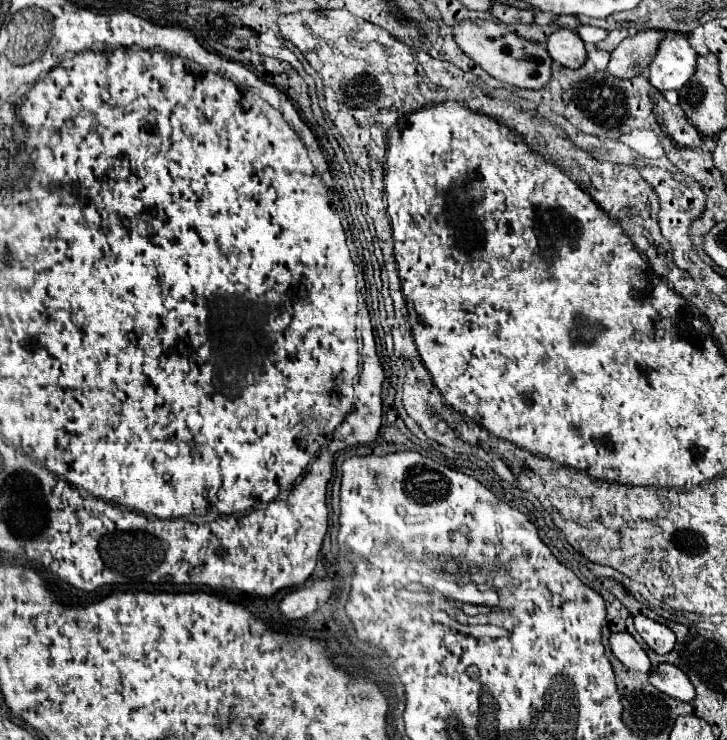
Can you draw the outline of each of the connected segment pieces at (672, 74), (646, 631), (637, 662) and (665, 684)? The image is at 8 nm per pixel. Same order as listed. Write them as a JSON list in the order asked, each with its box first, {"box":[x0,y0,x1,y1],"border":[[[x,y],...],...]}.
[{"box":[650,34,696,92],"border":[[[674,34],[672,38],[662,40],[656,58],[650,64],[650,84],[660,92],[680,90],[696,68],[696,56],[686,34]]]},{"box":[634,614,676,654],"border":[[[638,614],[634,616],[634,626],[638,630],[638,634],[644,638],[644,642],[658,654],[668,654],[672,648],[674,648],[674,642],[676,642],[676,636],[674,632],[660,624],[660,622],[654,622],[650,618],[646,618],[644,614]]]},{"box":[610,632,650,672],"border":[[[616,632],[610,636],[610,648],[614,656],[628,668],[636,672],[650,672],[650,658],[644,648],[636,642],[636,638],[628,632]]]},{"box":[648,664,694,702],"border":[[[658,664],[650,674],[648,674],[648,680],[664,694],[676,698],[676,700],[682,700],[682,702],[690,702],[694,700],[694,686],[690,684],[688,676],[676,668],[674,664]]]}]

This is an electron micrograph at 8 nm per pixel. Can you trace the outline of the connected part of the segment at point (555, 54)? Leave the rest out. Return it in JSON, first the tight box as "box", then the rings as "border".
{"box":[548,28,586,68],"border":[[[558,28],[548,36],[550,58],[566,68],[580,68],[586,62],[586,50],[576,30]]]}

